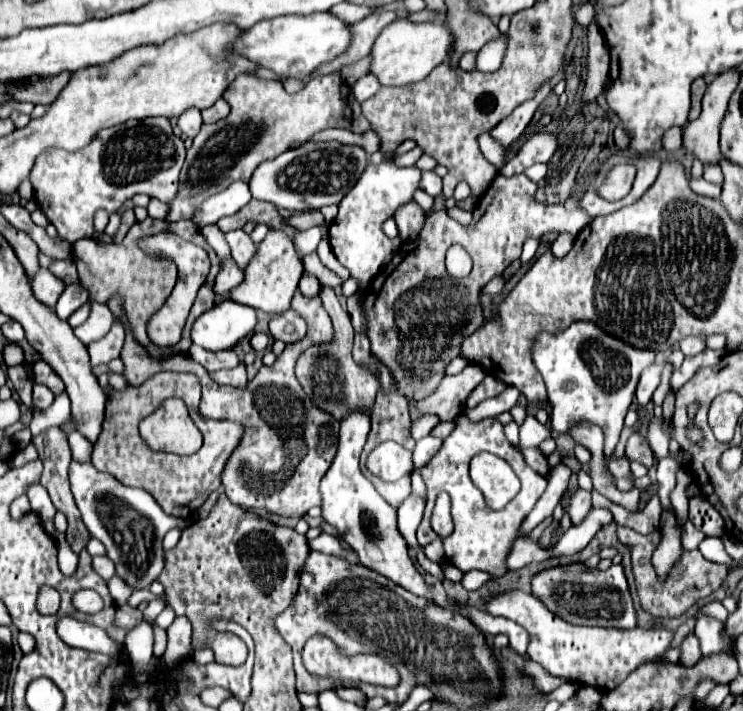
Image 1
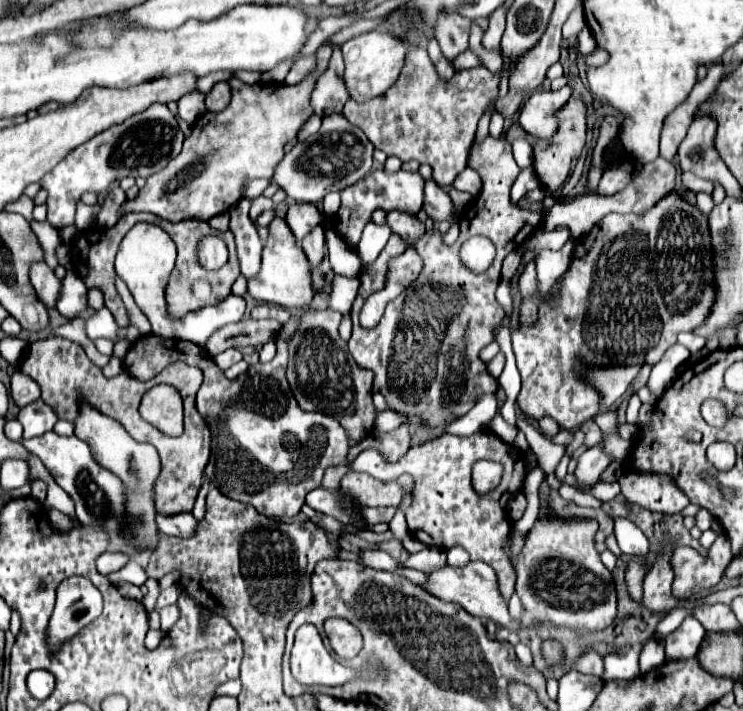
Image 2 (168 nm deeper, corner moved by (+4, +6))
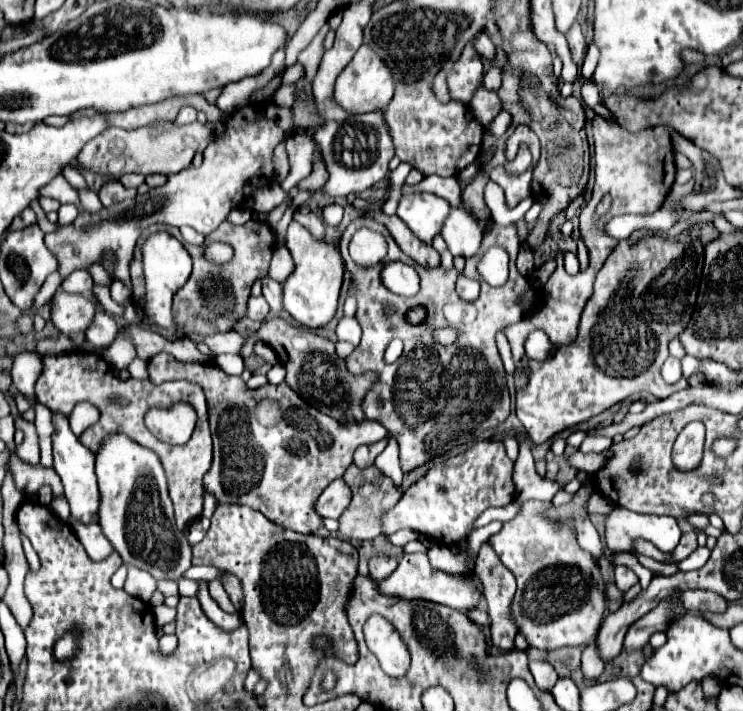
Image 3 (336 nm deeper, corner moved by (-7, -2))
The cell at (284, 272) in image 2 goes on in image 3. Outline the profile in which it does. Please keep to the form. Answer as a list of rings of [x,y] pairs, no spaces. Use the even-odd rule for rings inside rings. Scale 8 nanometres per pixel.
[[[290,222],[288,236],[286,236],[286,248],[290,250],[296,262],[296,270],[284,282],[284,308],[302,326],[322,328],[336,314],[338,296],[340,296],[342,280],[344,280],[344,262],[338,252],[338,244],[316,240],[304,226],[300,226],[298,222]]]

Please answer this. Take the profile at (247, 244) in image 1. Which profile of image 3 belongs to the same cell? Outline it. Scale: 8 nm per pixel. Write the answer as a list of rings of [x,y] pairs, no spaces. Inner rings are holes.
[[[264,276],[262,278],[262,294],[268,300],[272,314],[280,314],[284,310],[284,306],[282,306],[282,284],[280,282]]]

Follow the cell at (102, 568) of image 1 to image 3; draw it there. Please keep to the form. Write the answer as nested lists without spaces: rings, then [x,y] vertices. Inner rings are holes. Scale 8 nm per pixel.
[[[128,566],[128,578],[126,578],[124,590],[130,596],[136,596],[136,598],[148,602],[150,596],[154,594],[154,590],[156,590],[156,580],[148,572],[134,568],[134,566]]]

